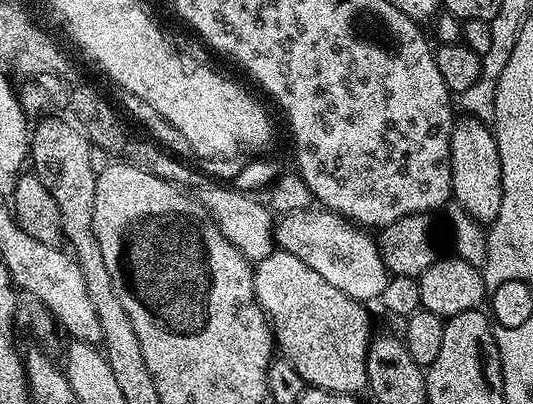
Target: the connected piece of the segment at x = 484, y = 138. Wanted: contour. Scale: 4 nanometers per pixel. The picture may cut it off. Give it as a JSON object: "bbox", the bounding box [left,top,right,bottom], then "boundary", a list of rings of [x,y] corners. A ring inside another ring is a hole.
{"bbox":[451,115,503,226],"boundary":[[[468,115],[462,116],[451,131],[451,183],[453,184],[452,200],[471,219],[483,226],[492,225],[499,215],[499,203],[503,203],[501,186],[501,164],[499,147],[493,137],[493,130],[486,122]]]}

